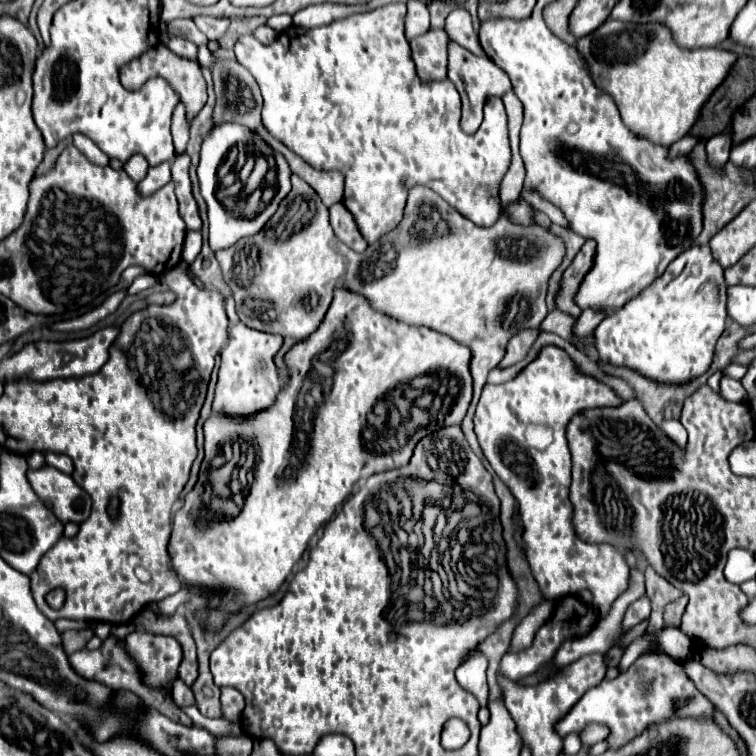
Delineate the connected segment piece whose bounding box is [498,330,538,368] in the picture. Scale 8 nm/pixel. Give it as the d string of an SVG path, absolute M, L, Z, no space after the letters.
M522 330L522 332L518 332L518 334L508 342L506 356L504 356L504 360L498 364L498 368L508 368L508 366L524 360L526 354L528 354L528 350L532 348L536 336L538 336L538 330Z

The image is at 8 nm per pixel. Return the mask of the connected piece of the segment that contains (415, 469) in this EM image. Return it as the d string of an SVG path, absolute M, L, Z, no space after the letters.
M421 442L417 444L413 451L413 455L409 461L408 470L405 472L405 477L411 476L413 473L414 477L421 477L427 481L434 480L435 471L430 468L427 463L425 454L421 454Z

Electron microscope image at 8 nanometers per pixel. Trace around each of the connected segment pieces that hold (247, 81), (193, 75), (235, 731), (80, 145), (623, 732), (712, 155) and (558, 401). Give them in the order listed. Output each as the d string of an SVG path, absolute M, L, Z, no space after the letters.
M200 46L198 50L198 62L200 66L206 66L212 72L212 80L214 80L214 92L216 92L216 108L214 108L214 122L240 122L244 126L248 126L250 130L258 132L268 144L270 144L270 134L268 130L262 126L260 120L260 110L262 110L262 96L258 90L256 80L250 76L250 72L238 64L236 58L218 58L210 52L208 46Z
M158 44L154 48L150 48L148 52L144 52L140 58L132 60L130 64L122 66L120 70L120 82L124 88L128 90L136 90L140 88L144 82L148 82L150 78L164 78L170 82L170 86L178 92L180 102L186 106L186 114L190 121L196 117L198 112L202 110L202 106L206 104L206 82L202 78L200 66L196 60L188 60L182 56L176 56L174 52L170 52L166 46Z
M186 706L186 708L182 708L182 710L192 718L194 726L204 728L204 730L208 730L208 732L214 734L214 736L240 736L243 734L242 724L240 723L229 722L222 717L216 718L216 720L206 718L206 716L202 716L202 714L198 712L196 706Z
M77 133L73 136L73 144L94 164L107 166L110 159L87 136Z
M660 648L644 652L624 674L618 674L612 682L602 682L590 688L578 704L556 724L560 736L584 730L588 724L602 724L610 728L608 744L610 750L622 748L628 740L634 740L652 724L668 722L672 718L692 718L692 720L714 720L714 704L688 680L684 672L684 660L672 658Z
M726 132L712 136L706 140L706 154L708 154L708 164L716 170L722 170L722 166L728 162L730 156L730 148L732 148L732 138Z
M546 348L514 380L498 386L486 384L474 414L474 432L484 450L484 456L488 458L494 472L510 488L510 492L520 504L520 518L524 524L522 538L526 542L528 562L534 578L540 584L542 596L546 600L558 600L560 596L576 594L580 590L590 590L600 618L608 612L612 602L628 588L630 566L626 564L624 554L616 546L582 542L570 524L572 506L568 500L568 488L570 488L572 460L570 460L570 450L566 446L564 428L570 422L570 418L584 408L618 406L620 402L622 400L610 388L598 384L592 376L584 376L582 372L578 372L572 360L566 356L566 352L562 352L560 348Z

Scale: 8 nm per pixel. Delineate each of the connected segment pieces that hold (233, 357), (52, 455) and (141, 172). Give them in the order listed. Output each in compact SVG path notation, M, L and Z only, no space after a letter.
M236 324L230 332L226 348L222 350L222 364L212 410L226 414L252 414L260 408L270 406L282 386L282 380L278 378L274 364L274 356L280 346L282 338L278 334L256 332L244 324Z
M44 452L44 458L46 458L46 464L48 466L54 466L56 470L64 472L64 474L70 474L74 470L72 466L72 460L64 454L56 454L56 452Z
M136 154L128 160L128 164L124 164L124 170L128 176L132 176L132 180L140 182L144 176L146 176L146 170L148 170L148 162L144 160L144 156Z

